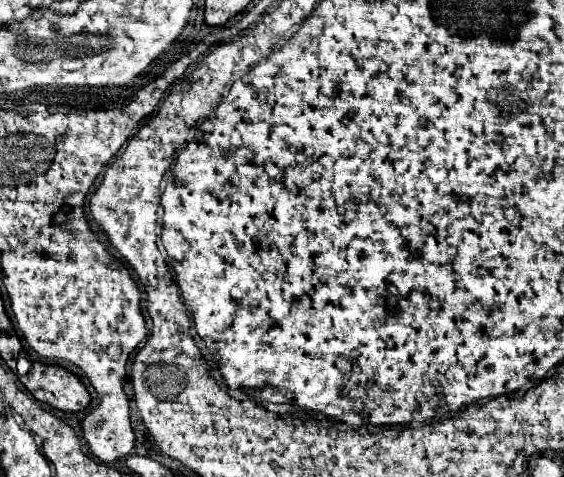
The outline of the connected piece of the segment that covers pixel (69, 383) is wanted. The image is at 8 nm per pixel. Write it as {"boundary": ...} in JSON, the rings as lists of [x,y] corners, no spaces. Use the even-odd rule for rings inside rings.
{"boundary":[[[37,363],[19,381],[33,393],[37,401],[49,403],[59,411],[83,411],[91,403],[91,395],[83,381],[61,365]]]}

